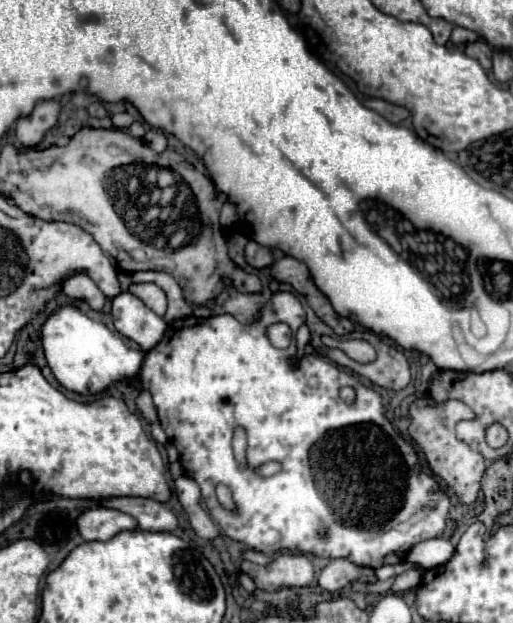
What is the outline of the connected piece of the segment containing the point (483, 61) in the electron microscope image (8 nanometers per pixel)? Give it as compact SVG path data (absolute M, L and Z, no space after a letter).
M484 40L468 44L465 51L467 55L478 60L484 69L489 70L492 67L492 48Z

